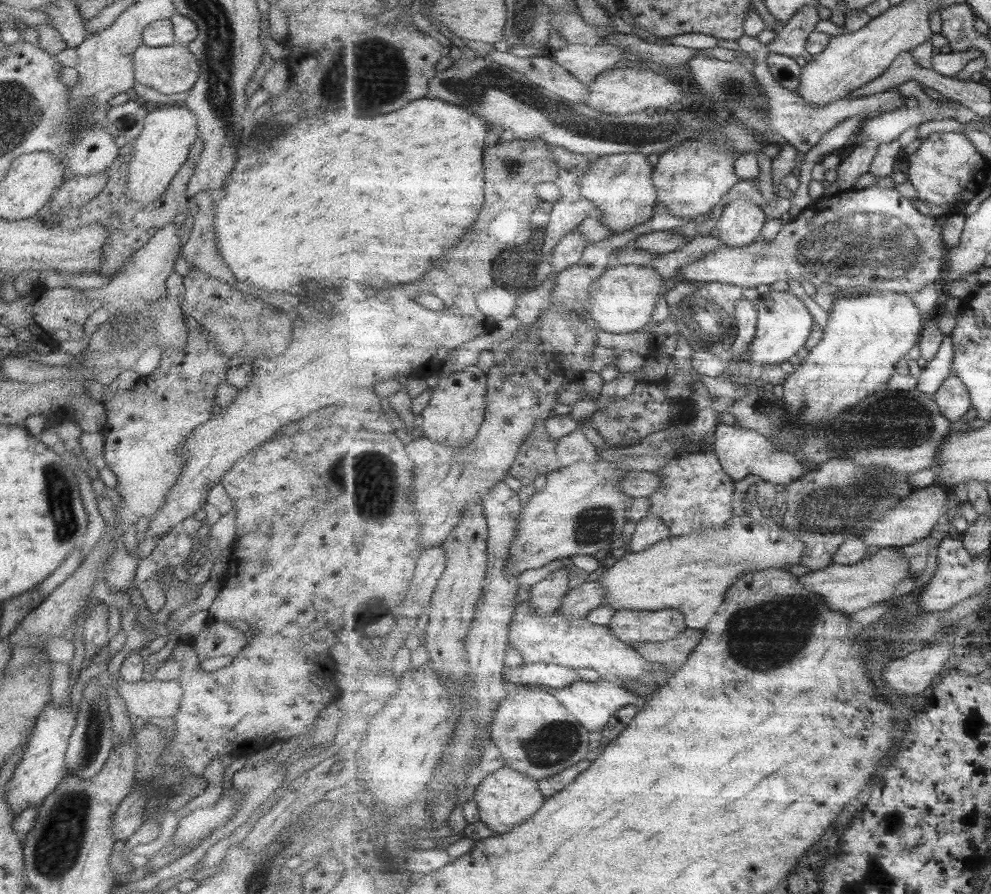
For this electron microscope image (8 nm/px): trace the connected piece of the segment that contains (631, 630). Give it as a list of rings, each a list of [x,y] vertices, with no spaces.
[[[677,609],[618,611],[610,626],[628,644],[666,642],[689,629],[687,617]]]

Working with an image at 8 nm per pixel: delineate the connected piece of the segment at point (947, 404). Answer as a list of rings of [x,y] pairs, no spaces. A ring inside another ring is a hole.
[[[952,375],[936,394],[941,412],[951,421],[963,420],[968,411],[975,406],[968,385],[958,376]]]

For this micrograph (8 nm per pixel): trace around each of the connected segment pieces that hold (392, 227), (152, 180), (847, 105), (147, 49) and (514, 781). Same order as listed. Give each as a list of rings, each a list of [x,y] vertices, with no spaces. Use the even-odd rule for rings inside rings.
[[[438,98],[416,100],[400,112],[386,114],[380,118],[362,118],[358,110],[354,110],[354,116],[348,116],[346,110],[318,110],[318,114],[314,114],[312,118],[298,122],[302,112],[304,112],[302,103],[290,103],[288,111],[274,115],[276,120],[270,118],[260,127],[252,126],[252,124],[248,126],[242,131],[242,137],[238,141],[237,161],[231,170],[231,177],[222,188],[226,196],[215,202],[215,207],[211,212],[215,218],[216,238],[222,258],[236,279],[258,286],[260,293],[263,294],[267,290],[282,290],[282,292],[300,294],[300,296],[308,296],[308,290],[306,290],[308,282],[316,282],[320,286],[328,286],[328,282],[330,286],[338,286],[342,278],[346,278],[346,282],[354,282],[354,278],[358,278],[358,282],[366,282],[366,278],[376,282],[376,272],[378,272],[378,278],[384,276],[388,282],[410,284],[414,280],[419,281],[424,278],[430,272],[430,268],[442,256],[446,256],[456,244],[460,244],[462,238],[468,234],[468,230],[478,222],[486,204],[484,150],[486,150],[488,132],[492,128],[483,116],[478,116],[474,112],[470,114],[470,110],[450,104],[446,100],[438,100]]]
[[[184,102],[174,103],[173,106],[161,105],[157,109],[153,109],[145,118],[144,129],[138,136],[138,139],[134,140],[133,149],[130,153],[133,157],[130,161],[129,175],[127,178],[127,197],[134,202],[136,206],[148,206],[150,202],[158,200],[167,190],[168,185],[172,182],[174,176],[178,172],[178,169],[186,162],[189,152],[194,144],[199,139],[198,132],[198,119],[190,111]]]
[[[746,34],[738,40],[739,48],[743,52],[749,54],[758,54],[760,58],[758,63],[754,66],[753,70],[756,74],[756,80],[760,82],[760,86],[764,87],[764,94],[768,98],[768,114],[767,121],[772,125],[772,128],[776,132],[780,132],[783,138],[789,140],[789,144],[798,148],[801,152],[799,156],[799,164],[806,158],[806,154],[816,146],[819,142],[822,142],[824,134],[830,132],[830,130],[836,128],[838,124],[846,122],[848,118],[854,118],[854,116],[865,115],[867,119],[876,118],[878,115],[882,115],[888,112],[904,109],[905,107],[914,104],[913,97],[904,96],[898,89],[893,91],[884,92],[876,96],[868,96],[864,98],[858,98],[858,100],[843,99],[840,102],[832,102],[830,106],[824,106],[824,108],[816,108],[812,104],[808,104],[797,91],[788,90],[788,88],[782,86],[776,76],[772,74],[770,70],[770,64],[768,64],[768,46],[762,43],[759,38],[754,38]]]
[[[175,43],[157,47],[142,44],[134,51],[132,64],[136,82],[164,95],[190,91],[200,76],[198,59],[186,44]]]
[[[507,765],[489,774],[478,787],[475,800],[480,808],[481,820],[498,835],[508,834],[522,823],[530,821],[547,804],[548,797],[542,792],[541,783],[522,771]]]

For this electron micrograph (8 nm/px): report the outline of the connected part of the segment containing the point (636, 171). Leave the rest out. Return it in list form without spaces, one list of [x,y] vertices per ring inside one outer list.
[[[624,153],[604,155],[594,159],[592,168],[582,177],[583,195],[594,202],[596,213],[601,213],[601,219],[606,226],[616,233],[632,230],[636,226],[645,225],[652,221],[657,212],[654,207],[659,202],[659,188],[654,180],[655,167],[652,166],[647,154]]]

